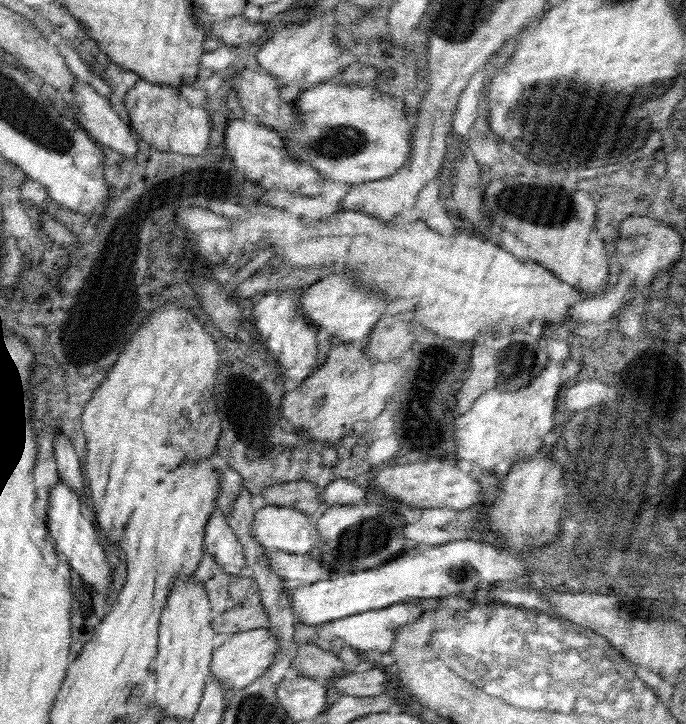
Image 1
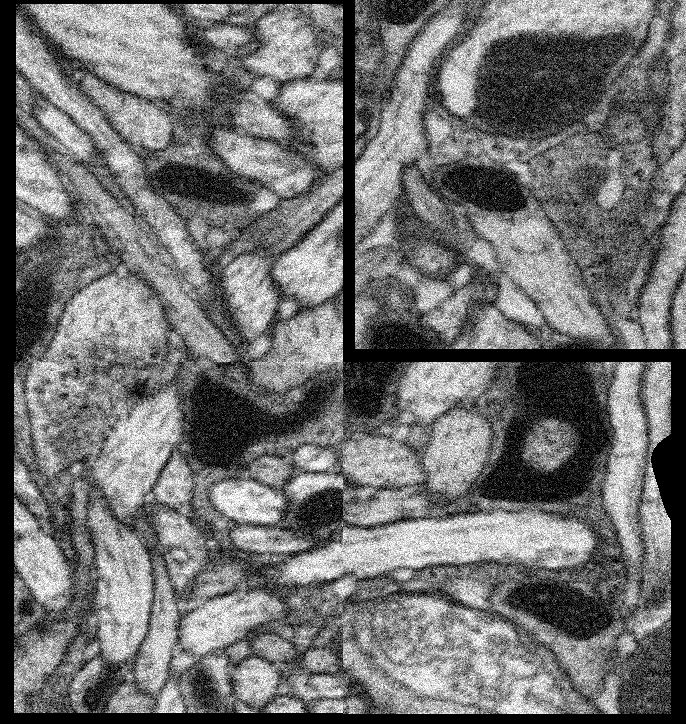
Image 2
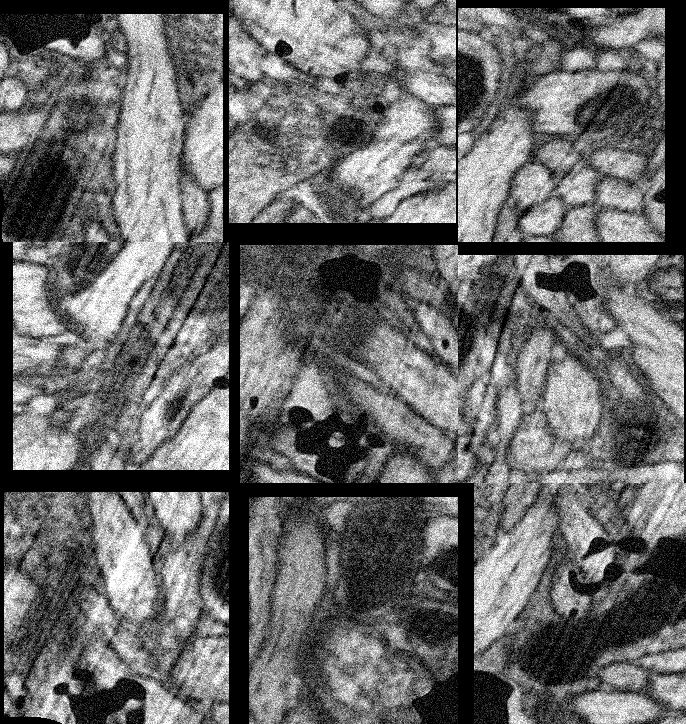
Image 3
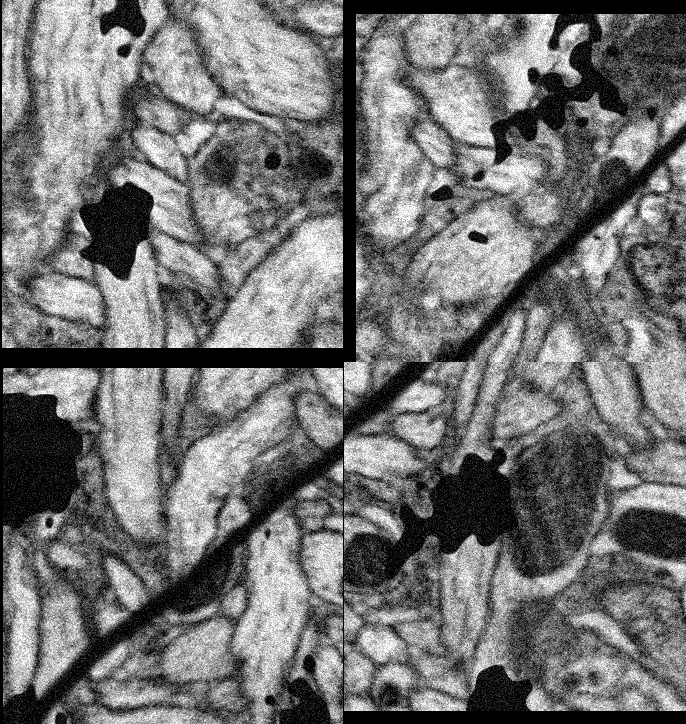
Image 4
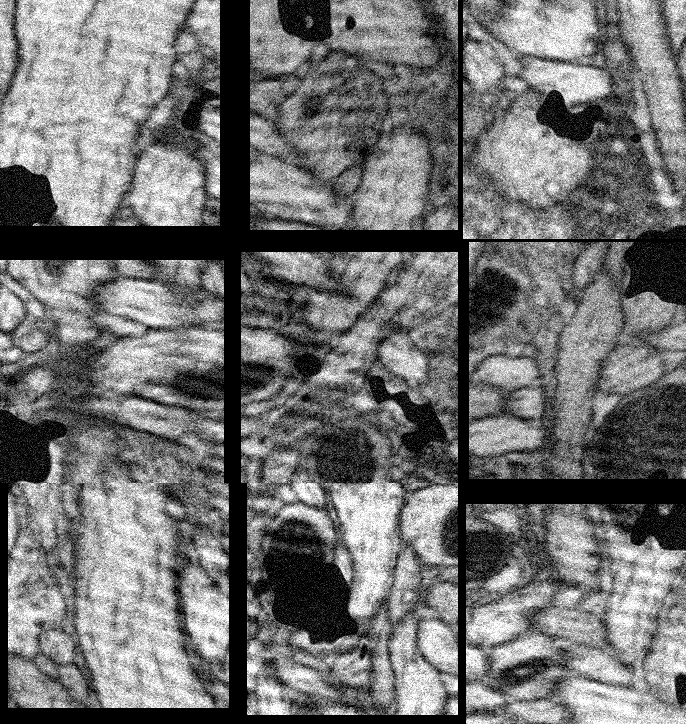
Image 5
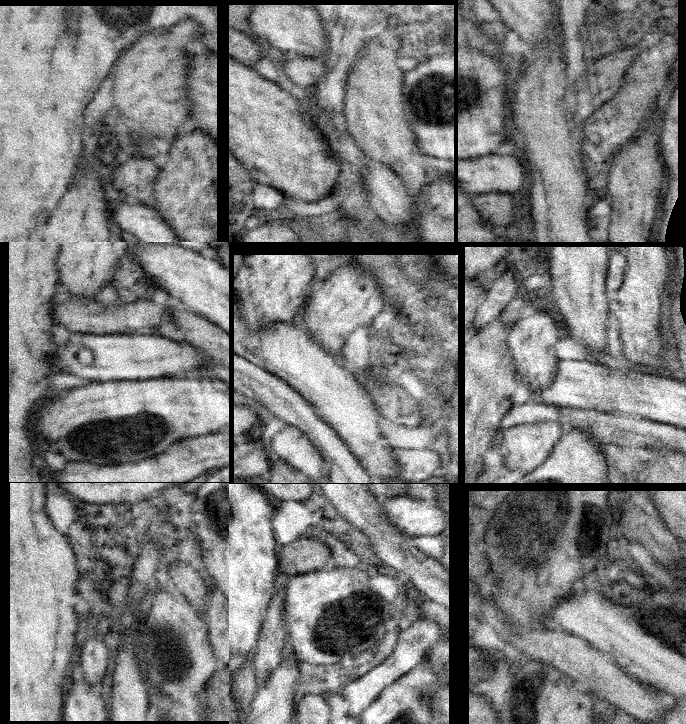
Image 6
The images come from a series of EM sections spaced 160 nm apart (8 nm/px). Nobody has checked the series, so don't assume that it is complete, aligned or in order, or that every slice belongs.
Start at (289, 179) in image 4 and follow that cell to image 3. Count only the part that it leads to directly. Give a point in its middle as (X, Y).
(264, 156)

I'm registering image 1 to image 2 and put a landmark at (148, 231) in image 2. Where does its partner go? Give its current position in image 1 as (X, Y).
(201, 242)

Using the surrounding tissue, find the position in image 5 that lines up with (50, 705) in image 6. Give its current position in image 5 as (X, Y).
(173, 622)

